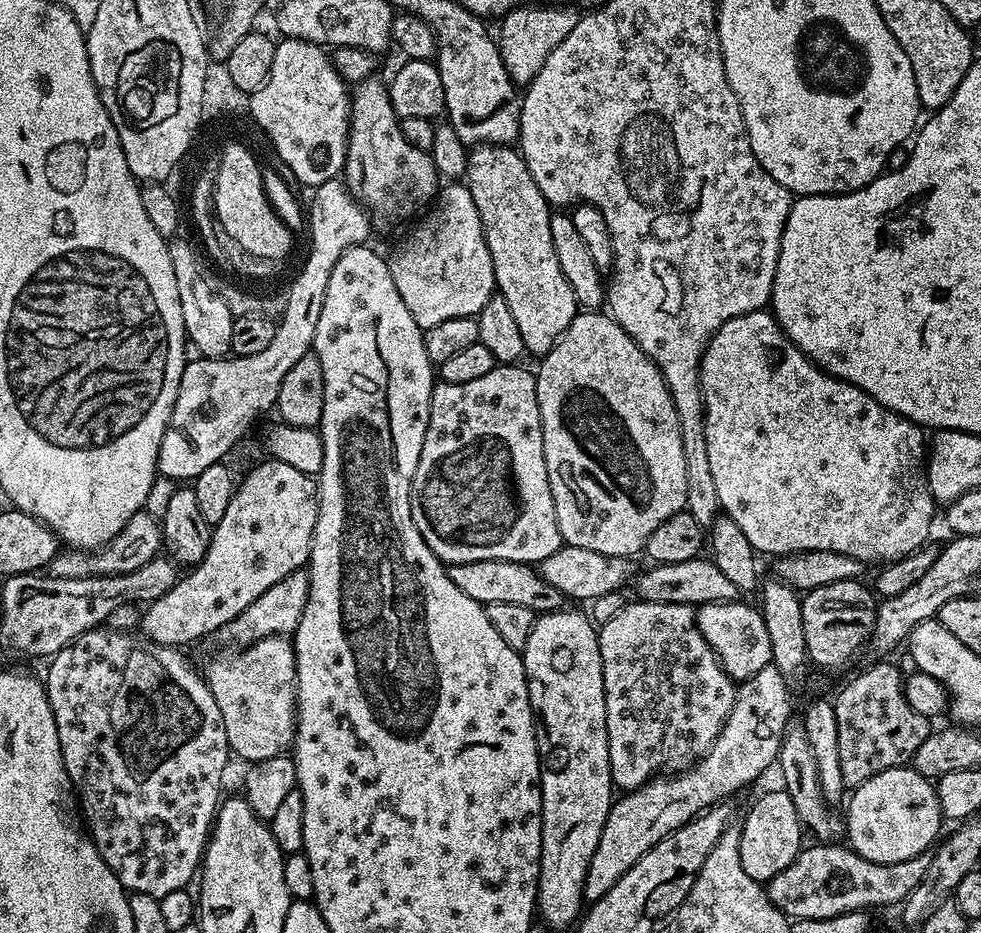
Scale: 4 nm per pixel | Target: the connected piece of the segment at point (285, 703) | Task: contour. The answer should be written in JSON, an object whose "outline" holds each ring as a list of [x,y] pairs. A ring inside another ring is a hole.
{"outline":[[[267,636],[264,640],[255,640],[253,644],[241,647],[237,656],[220,656],[208,664],[206,683],[208,689],[214,694],[214,702],[218,702],[218,710],[222,710],[222,722],[226,726],[228,747],[244,759],[244,762],[266,760],[275,756],[283,756],[293,747],[296,738],[296,651],[292,648],[291,639],[283,636]]]}

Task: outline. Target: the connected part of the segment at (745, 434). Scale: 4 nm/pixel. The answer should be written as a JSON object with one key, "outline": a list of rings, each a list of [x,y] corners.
{"outline":[[[761,310],[730,318],[712,335],[712,341],[700,360],[700,390],[704,393],[706,455],[710,458],[710,474],[714,478],[714,490],[718,490],[718,502],[723,515],[738,522],[738,530],[746,534],[750,546],[757,553],[764,555],[765,552],[771,558],[779,558],[795,552],[834,550],[838,554],[850,554],[850,558],[858,558],[868,566],[883,566],[906,558],[929,543],[932,515],[938,512],[938,505],[928,489],[926,436],[924,440],[921,425],[891,412],[858,386],[847,384],[809,360],[802,350],[798,350],[798,346],[794,346],[794,342],[790,342],[771,311]]]}

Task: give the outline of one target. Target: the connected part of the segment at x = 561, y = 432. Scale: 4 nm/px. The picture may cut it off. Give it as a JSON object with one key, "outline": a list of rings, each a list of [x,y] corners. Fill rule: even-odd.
{"outline":[[[600,310],[577,311],[576,317],[572,319],[570,326],[564,331],[558,343],[543,356],[539,364],[540,369],[535,369],[534,375],[536,377],[536,389],[538,390],[538,410],[542,414],[542,446],[546,454],[546,474],[550,478],[550,494],[554,498],[554,514],[558,518],[561,541],[570,546],[583,546],[585,550],[598,550],[598,554],[606,554],[607,556],[627,556],[632,558],[635,557],[635,552],[638,552],[638,554],[643,553],[644,543],[650,538],[650,534],[654,534],[654,530],[658,530],[658,526],[662,526],[662,522],[666,522],[666,518],[685,511],[686,508],[686,454],[682,451],[682,430],[678,426],[678,410],[674,410],[674,402],[672,401],[668,384],[664,381],[664,375],[658,370],[655,362],[641,350],[638,342],[634,342],[634,338],[630,338],[630,334],[626,334],[626,330],[622,330],[622,326],[618,326],[618,322],[612,319],[611,315],[605,314]]]}

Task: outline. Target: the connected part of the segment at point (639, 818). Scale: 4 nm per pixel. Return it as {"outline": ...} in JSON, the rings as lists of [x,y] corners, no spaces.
{"outline":[[[766,667],[758,670],[754,678],[743,681],[739,685],[736,693],[736,701],[714,742],[714,746],[709,750],[702,760],[697,760],[691,768],[686,768],[682,772],[675,774],[661,774],[648,780],[637,788],[635,792],[621,795],[613,803],[610,814],[606,818],[606,826],[602,826],[602,838],[598,838],[598,850],[594,850],[594,858],[590,858],[590,870],[586,872],[586,882],[584,883],[584,899],[588,902],[600,900],[630,866],[642,858],[642,854],[649,852],[662,838],[666,838],[672,832],[677,832],[686,822],[690,822],[695,816],[705,812],[707,808],[714,804],[727,801],[728,796],[743,790],[747,784],[752,784],[768,767],[777,763],[780,755],[780,743],[784,741],[784,733],[790,727],[788,719],[792,716],[792,692],[789,681],[779,669]]]}

